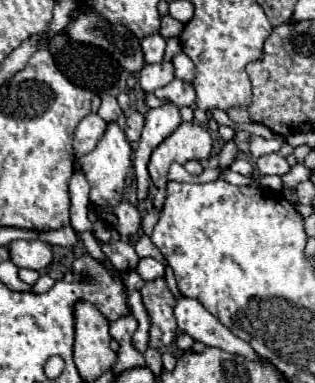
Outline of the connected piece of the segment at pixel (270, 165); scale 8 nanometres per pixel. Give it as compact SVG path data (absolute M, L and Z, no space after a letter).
M266 154L266 156L260 156L258 162L256 162L256 168L258 172L264 176L264 174L276 174L276 176L282 176L290 170L290 164L286 162L286 158L278 156L278 154Z

